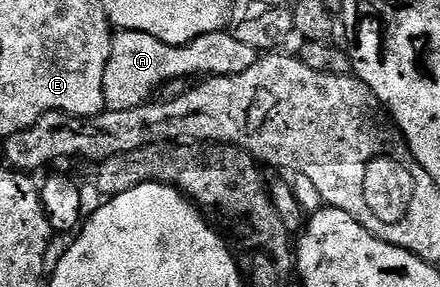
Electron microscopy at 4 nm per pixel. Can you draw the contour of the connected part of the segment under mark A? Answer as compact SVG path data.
M118 30L110 39L108 68L104 72L106 110L127 110L128 108L147 105L155 97L154 90L160 89L162 85L163 89L172 82L182 82L187 80L186 78L194 78L190 80L198 80L203 76L219 78L220 76L232 76L240 72L248 72L248 68L252 68L252 64L256 64L259 57L260 52L256 48L251 48L249 44L236 40L236 36L221 30L200 36L183 46L164 44L160 40L156 40L156 36L148 36L144 32Z

